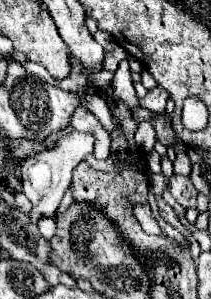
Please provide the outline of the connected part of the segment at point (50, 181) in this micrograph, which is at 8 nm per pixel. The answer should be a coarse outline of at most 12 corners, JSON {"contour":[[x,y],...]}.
{"contour":[[73,132],[21,164],[33,224],[55,216],[93,138]]}

